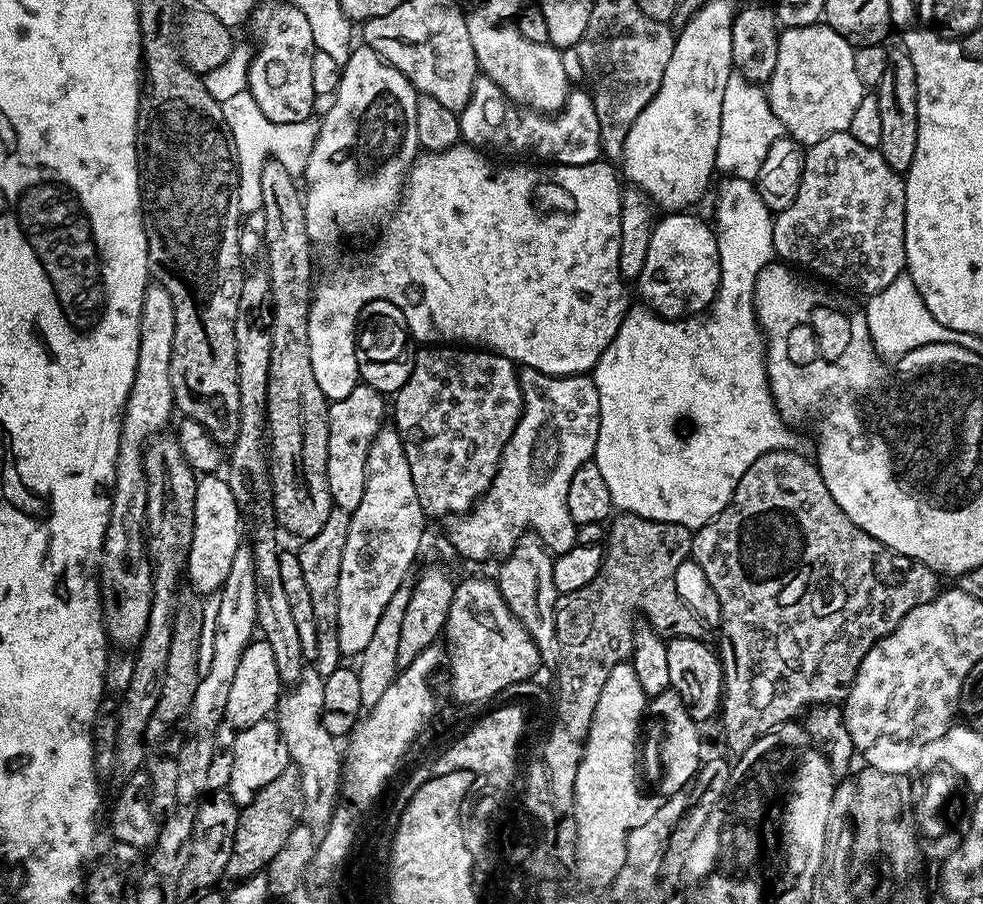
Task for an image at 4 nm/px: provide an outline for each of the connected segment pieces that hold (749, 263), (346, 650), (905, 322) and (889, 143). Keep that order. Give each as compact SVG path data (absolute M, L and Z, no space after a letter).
M734 72L728 82L726 91L722 98L721 123L719 126L718 148L715 152L716 169L732 177L720 184L720 197L716 200L716 220L714 219L714 231L718 242L718 258L720 259L720 285L716 291L712 304L703 313L683 318L665 318L657 316L647 306L629 307L628 315L625 316L614 342L606 346L602 358L596 364L591 373L592 380L598 390L598 406L600 407L600 425L598 426L598 446L594 463L598 470L602 470L602 478L610 490L613 509L621 513L632 512L635 516L641 516L647 520L657 520L667 524L677 524L690 529L698 529L706 526L713 518L728 505L742 474L754 466L754 462L762 454L777 452L783 448L795 449L796 436L788 421L783 420L772 400L772 392L768 389L768 366L766 363L766 345L764 333L761 332L759 324L756 323L756 306L754 297L756 294L756 276L766 265L773 263L774 253L772 251L771 223L774 219L773 213L768 211L762 202L760 191L756 188L755 181L770 146L785 135L784 127L779 122L777 115L769 108L767 93L757 84L750 83L743 75Z
M385 426L374 438L366 458L366 490L362 494L362 502L358 502L358 510L350 513L350 534L346 534L346 550L342 550L342 574L338 574L338 626L336 641L340 647L341 657L359 657L366 650L374 629L378 626L378 618L382 610L390 602L390 598L405 585L404 578L408 574L416 555L420 552L420 543L424 540L424 523L426 517L418 502L418 490L414 490L414 478L410 478L410 462L406 462L406 450L402 446L402 438L395 427Z
M907 274L894 278L894 282L886 286L886 290L876 293L875 296L867 297L866 304L868 304L866 315L870 338L881 357L899 358L918 346L949 343L948 328L942 326L940 320L933 318L930 310L926 310L926 302L922 302L914 282Z
M903 47L888 48L886 70L882 73L882 80L874 89L878 98L878 114L882 117L882 142L879 149L882 158L894 171L907 173L910 162L914 162L914 150L918 146L918 86L914 74L914 62L910 62L908 53Z

